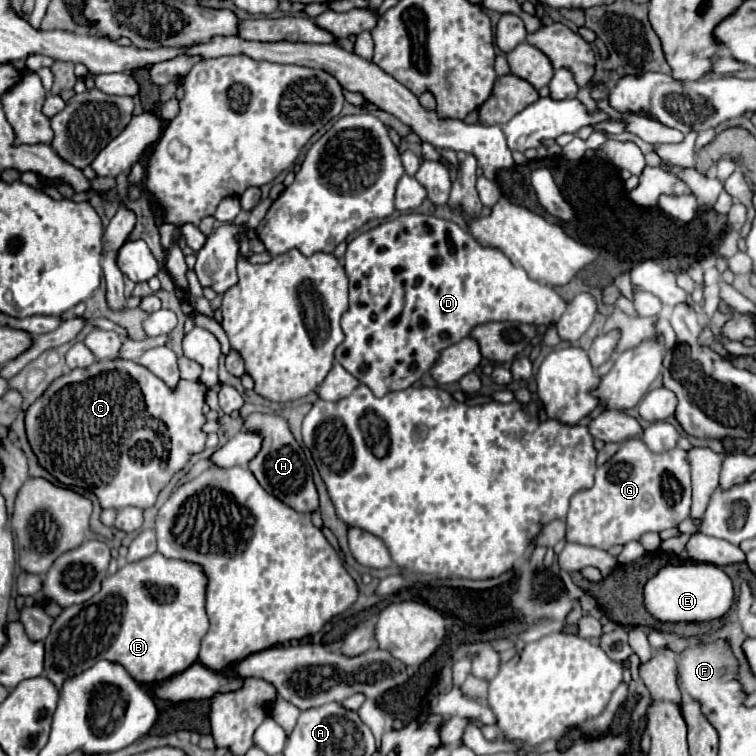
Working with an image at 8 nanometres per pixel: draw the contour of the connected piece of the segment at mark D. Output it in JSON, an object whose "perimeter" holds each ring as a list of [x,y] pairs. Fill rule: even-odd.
{"perimeter":[[[402,214],[368,232],[362,232],[348,244],[344,268],[350,280],[350,308],[342,316],[346,340],[336,348],[334,358],[376,396],[412,386],[424,372],[430,370],[440,350],[466,338],[478,324],[510,320],[546,328],[556,324],[562,310],[566,310],[564,300],[552,286],[534,282],[500,250],[478,246],[474,236],[458,224],[430,214]]]}

